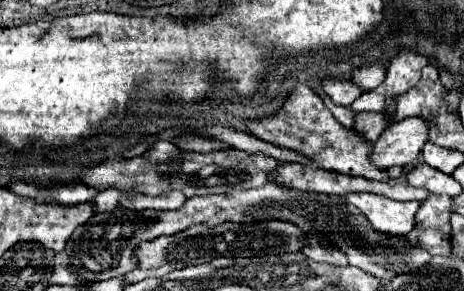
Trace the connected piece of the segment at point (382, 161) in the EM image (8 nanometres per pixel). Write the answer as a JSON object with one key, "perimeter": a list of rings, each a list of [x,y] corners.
{"perimeter":[[[407,118],[393,122],[371,146],[369,162],[381,170],[391,166],[411,166],[419,160],[421,146],[427,142],[425,122],[421,118]]]}

